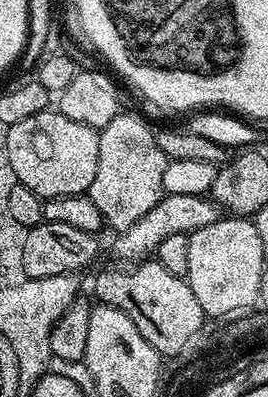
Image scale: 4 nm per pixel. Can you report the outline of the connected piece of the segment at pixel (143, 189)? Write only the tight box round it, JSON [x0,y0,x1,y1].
[86,110,168,229]

